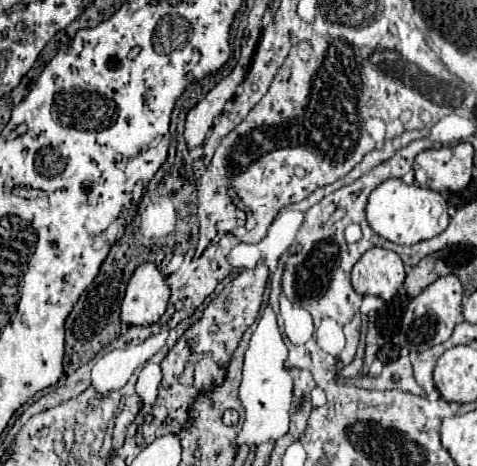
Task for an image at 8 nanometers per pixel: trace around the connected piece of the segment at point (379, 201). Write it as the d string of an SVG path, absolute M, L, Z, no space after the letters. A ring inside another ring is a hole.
M387 179L369 197L367 221L377 235L397 245L413 245L423 239L431 239L447 229L447 201L437 191L423 189L419 185L405 185L401 179Z

